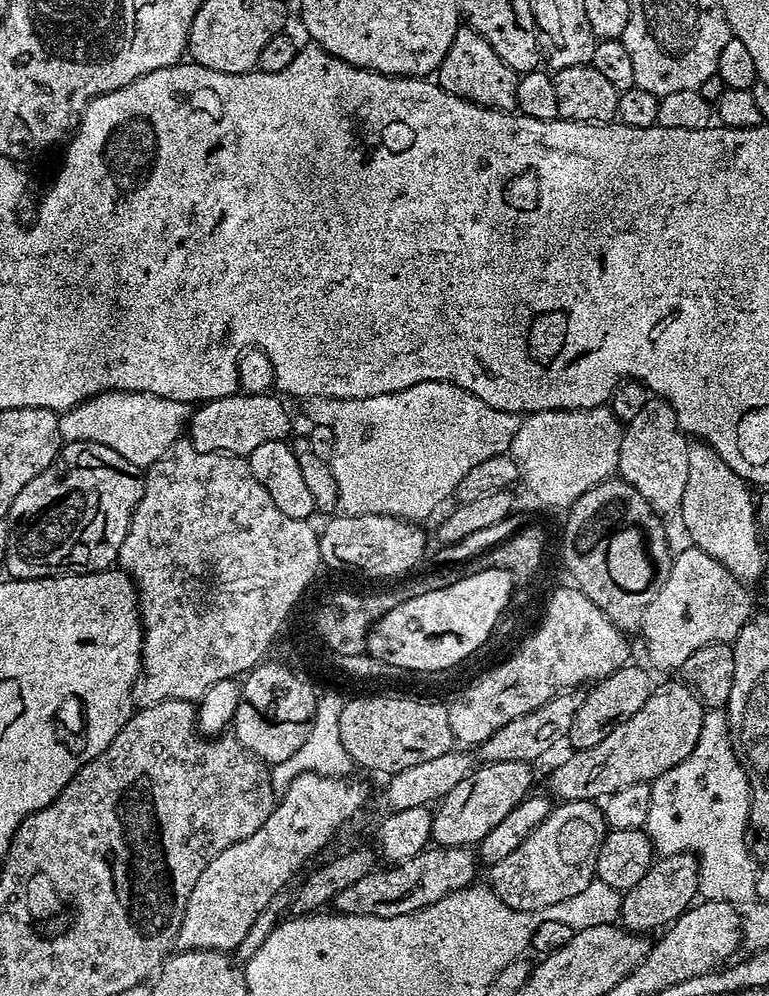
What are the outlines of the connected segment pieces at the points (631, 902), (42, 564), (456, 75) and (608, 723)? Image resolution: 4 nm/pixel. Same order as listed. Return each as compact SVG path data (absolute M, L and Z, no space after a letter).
M675 852L669 856L660 856L650 870L642 877L638 886L627 889L623 893L623 904L620 915L628 926L640 924L645 920L648 924L669 925L681 913L693 907L700 891L700 861L693 853Z
M85 440L65 443L59 454L56 455L54 463L46 470L42 470L42 474L38 474L38 478L34 478L34 482L28 483L22 489L22 494L18 494L18 498L14 498L10 513L10 546L6 558L2 561L3 567L8 567L7 575L13 580L41 580L47 576L85 576L91 572L109 571L117 563L120 547L132 521L132 511L135 510L136 504L142 498L143 489L144 478L141 469L126 462L126 458L122 458L122 454L114 454L114 450L110 450L110 446L102 446L98 442L86 442Z
M461 26L457 32L450 50L438 69L438 83L450 94L460 96L481 108L497 112L512 112L516 108L516 95L520 76L486 42L473 28Z
M629 662L614 674L610 674L605 680L595 681L585 691L589 692L583 693L576 717L568 731L567 743L573 744L571 746L573 749L598 746L598 742L602 742L602 738L606 738L610 729L626 722L634 714L638 714L638 710L642 710L642 706L646 706L646 698L650 698L654 680L648 677L649 669L645 668L639 668L635 662Z

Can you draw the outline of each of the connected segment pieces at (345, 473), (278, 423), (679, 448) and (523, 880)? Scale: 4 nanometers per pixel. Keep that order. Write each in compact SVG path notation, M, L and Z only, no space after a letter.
M445 380L418 382L401 392L378 394L377 396L346 398L345 400L339 400L333 396L318 396L315 397L314 404L316 404L317 414L320 415L317 416L319 423L330 426L330 430L334 430L334 454L330 461L330 471L336 480L336 489L340 491L343 507L348 507L345 509L356 514L382 512L385 516L399 516L413 522L423 521L423 516L430 515L447 496L451 497L456 491L458 482L462 482L462 478L466 478L466 474L470 474L470 470L474 470L474 466L478 466L478 462L486 462L495 456L505 455L509 451L511 440L521 422L521 417L517 413L498 410L494 406L482 402L482 398L478 398L474 394L462 390L457 384L451 384Z
M254 392L233 394L203 403L191 413L186 432L200 452L230 452L247 457L257 446L275 440L288 440L292 432L292 416L279 400L279 395Z
M649 403L645 411L626 424L618 472L625 482L633 484L645 498L653 501L657 509L675 509L686 490L686 478L690 474L690 440L681 428L680 419L671 403L656 403L660 404Z
M566 800L557 803L547 818L525 838L522 846L514 850L514 854L509 854L502 858L502 862L491 865L491 885L502 900L514 910L534 912L558 906L563 899L574 898L574 894L579 894L590 886L596 876L596 856L609 831L604 809L597 801Z

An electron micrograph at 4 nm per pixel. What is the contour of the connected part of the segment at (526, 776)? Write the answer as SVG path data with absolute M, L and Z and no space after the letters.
M500 762L477 767L471 776L458 782L458 786L454 786L454 790L450 790L450 794L446 794L443 800L435 805L432 812L431 843L442 848L471 849L479 845L480 840L486 838L486 834L490 834L490 830L494 830L494 826L498 826L498 822L502 822L502 818L506 818L510 810L514 810L514 806L521 804L533 791L532 768L531 763L522 762Z

